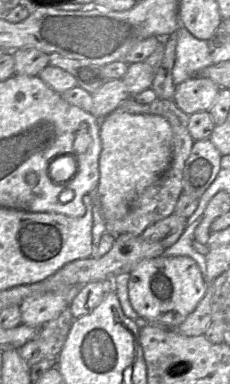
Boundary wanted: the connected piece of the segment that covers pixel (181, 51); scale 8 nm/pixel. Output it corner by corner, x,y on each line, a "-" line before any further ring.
180,22
176,30
176,56
172,71
176,85
198,76
206,67
213,65
208,41
195,38

